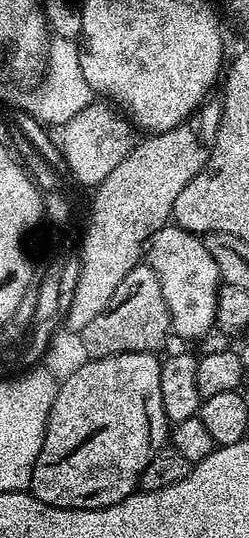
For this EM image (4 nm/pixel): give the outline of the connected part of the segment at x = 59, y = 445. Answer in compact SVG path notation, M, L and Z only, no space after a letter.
M124 352L108 357L88 359L80 370L66 378L56 389L54 406L50 410L50 418L46 426L46 434L42 442L42 450L36 459L32 471L30 491L42 502L55 508L105 508L122 502L137 491L142 470L146 470L146 462L158 454L158 450L165 447L170 436L170 421L166 418L166 410L162 410L162 378L160 377L161 357L155 352Z

